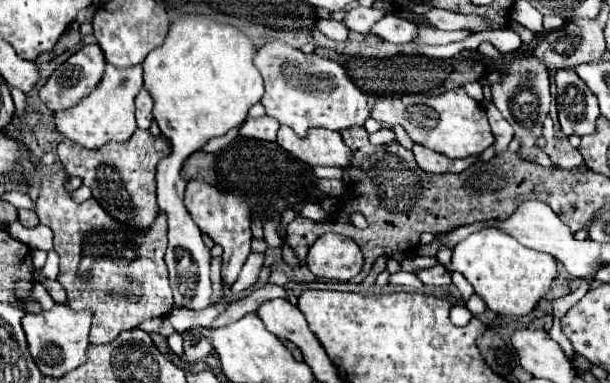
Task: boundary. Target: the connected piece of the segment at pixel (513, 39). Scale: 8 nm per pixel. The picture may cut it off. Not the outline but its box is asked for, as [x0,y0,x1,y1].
[481,29,521,55]

